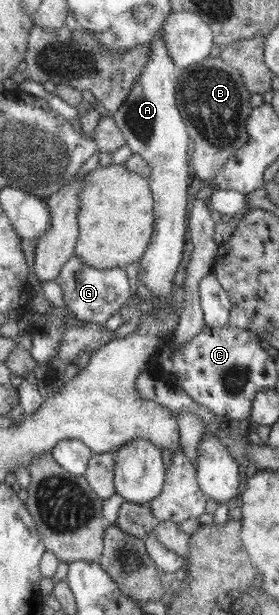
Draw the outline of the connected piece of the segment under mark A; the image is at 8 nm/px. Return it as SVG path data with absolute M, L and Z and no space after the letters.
M153 40L150 55L139 79L121 107L111 113L112 120L122 132L127 146L143 158L151 167L148 176L154 200L153 235L147 250L141 257L137 278L149 288L156 301L167 302L173 292L173 280L183 258L183 245L188 239L187 195L191 174L189 174L188 148L190 136L177 108L177 80L179 68L170 59L164 40Z

